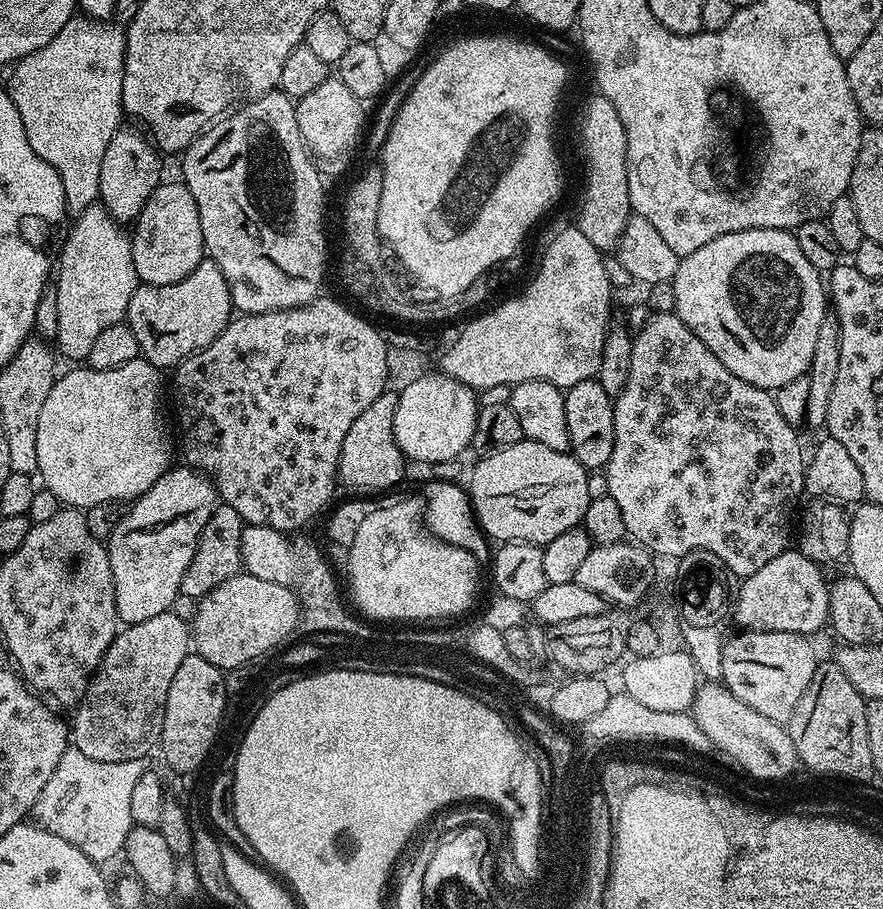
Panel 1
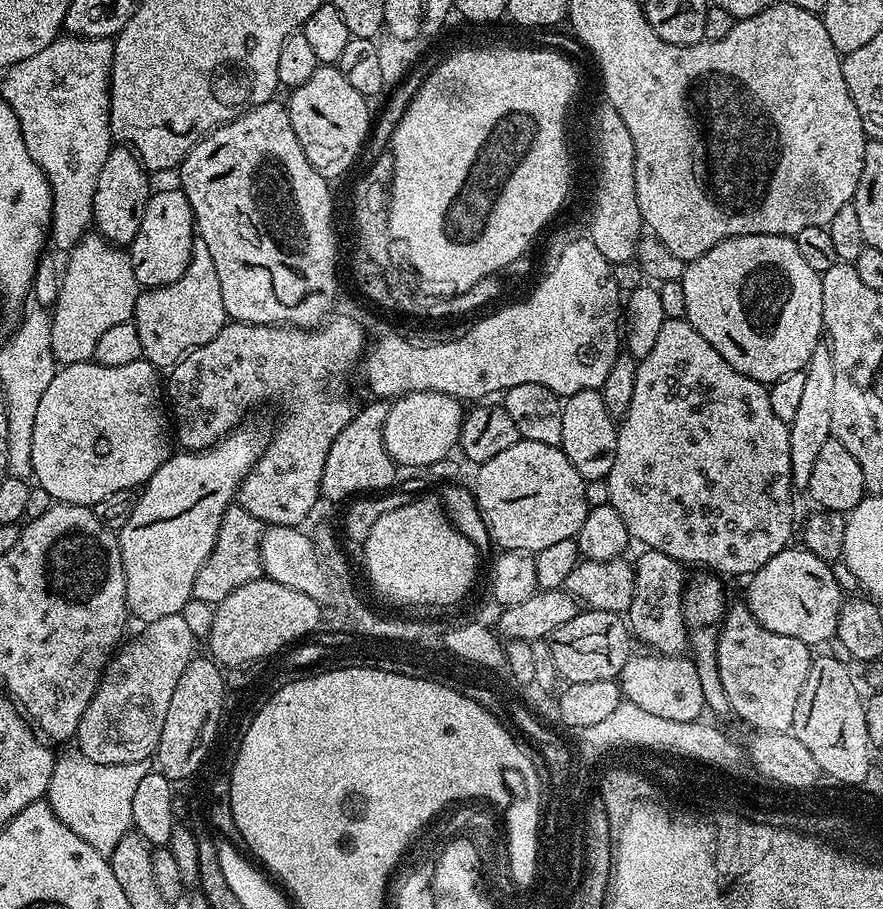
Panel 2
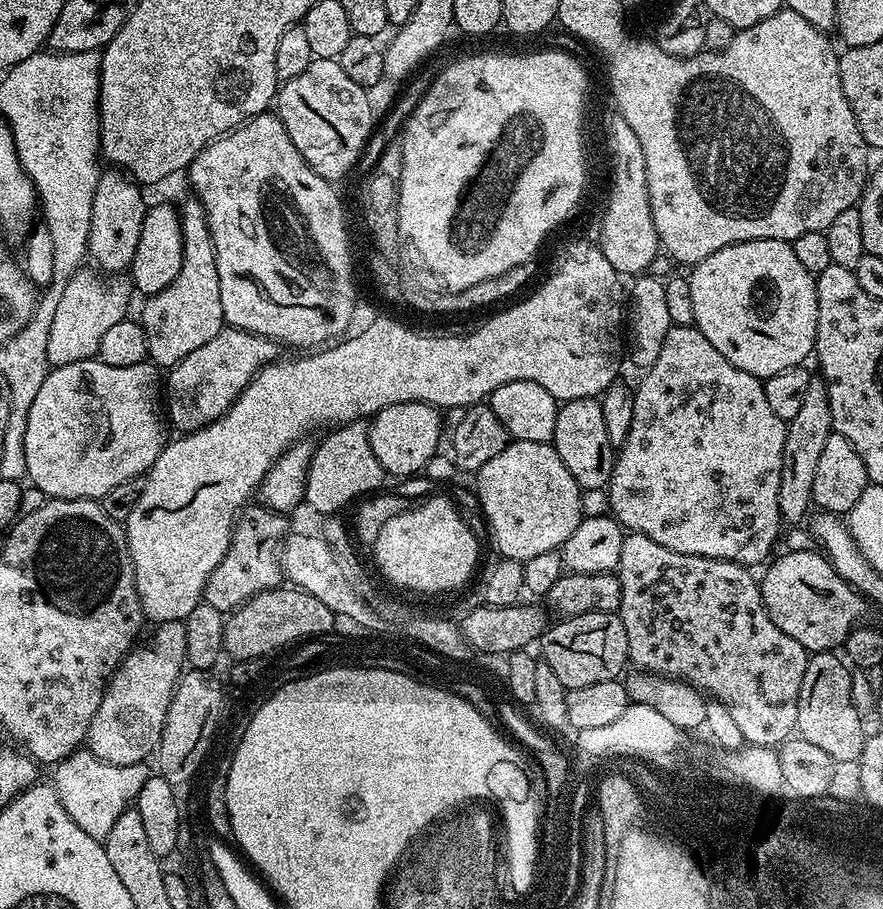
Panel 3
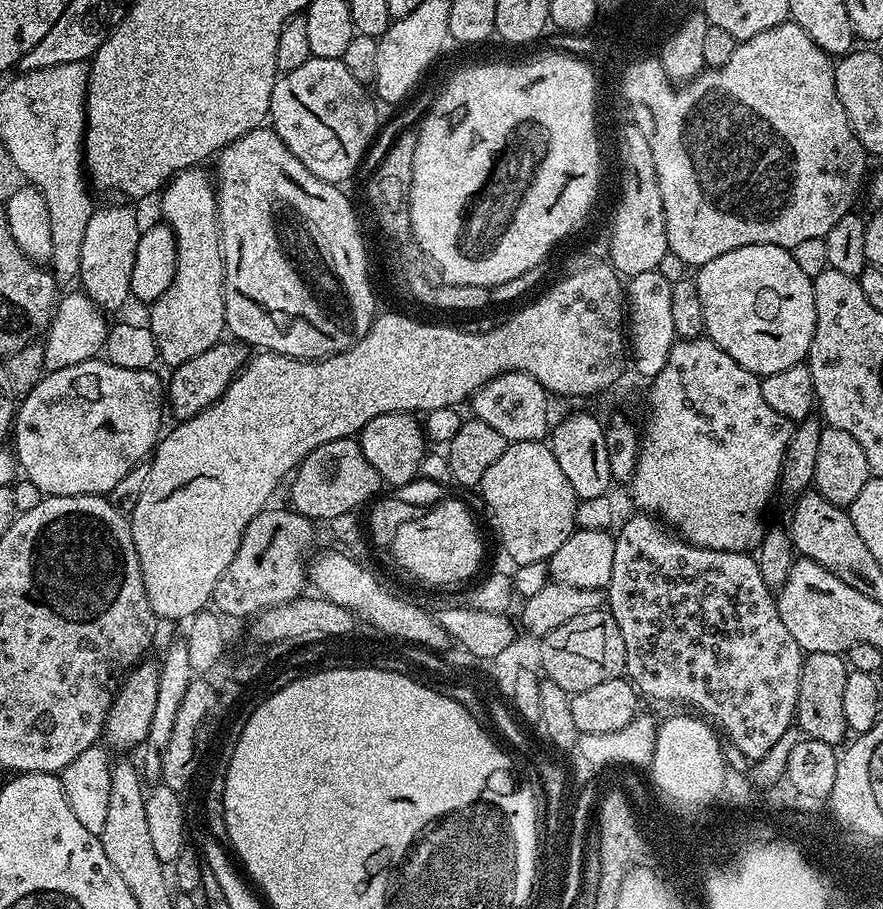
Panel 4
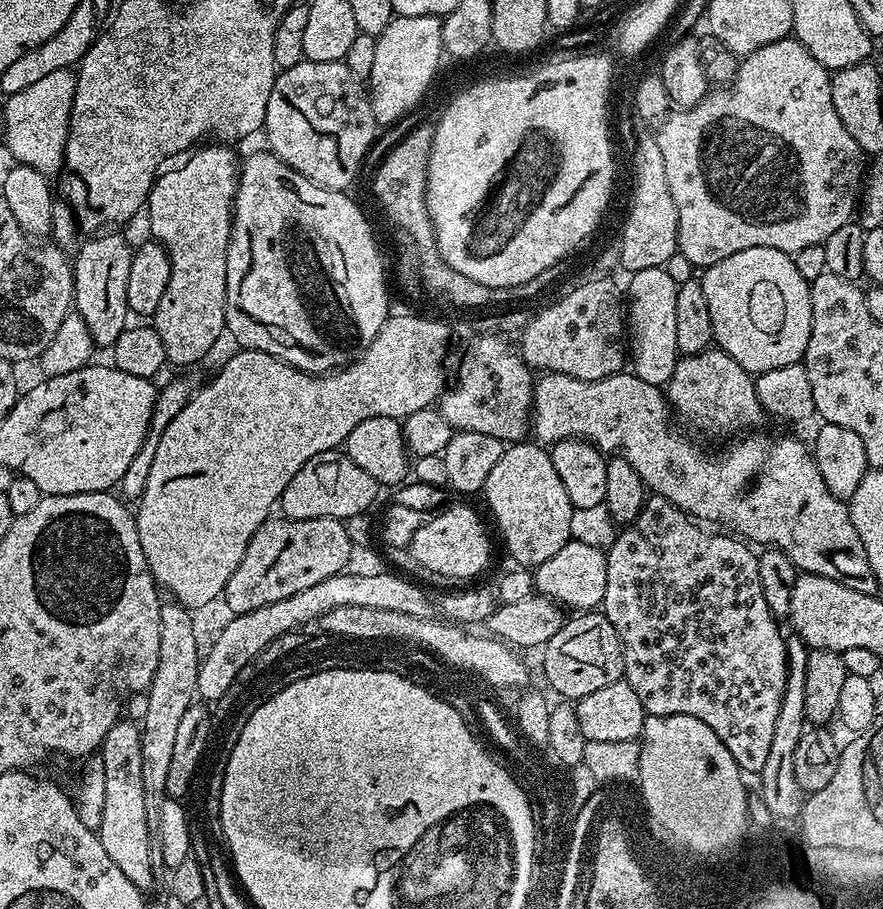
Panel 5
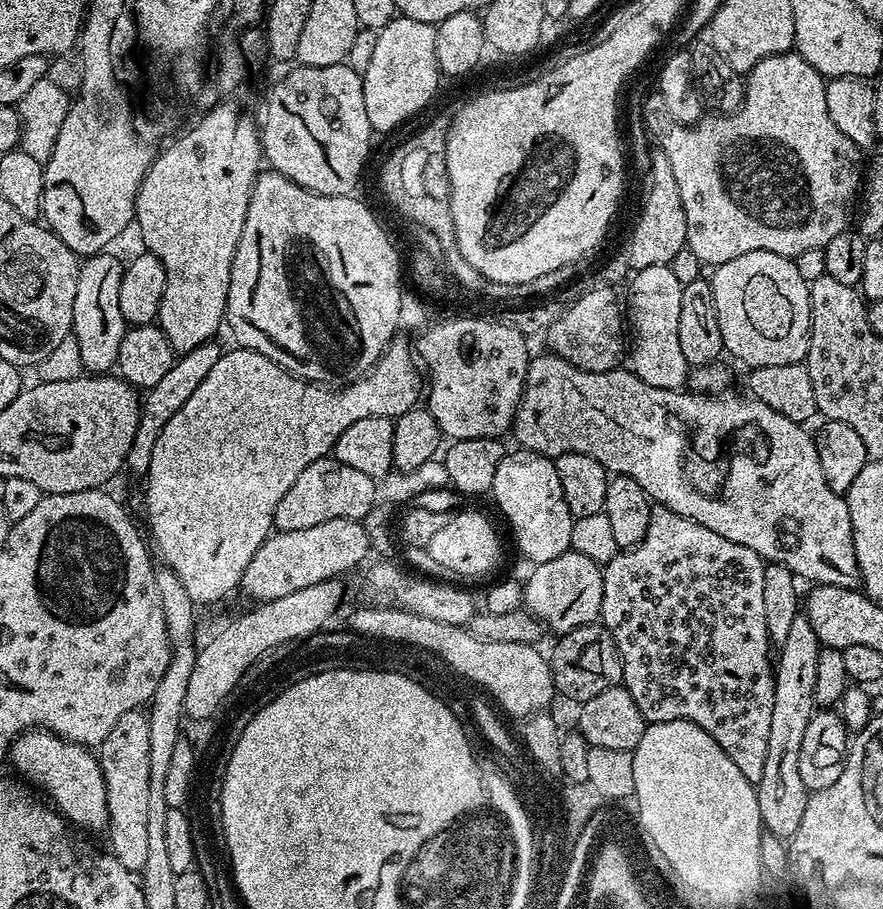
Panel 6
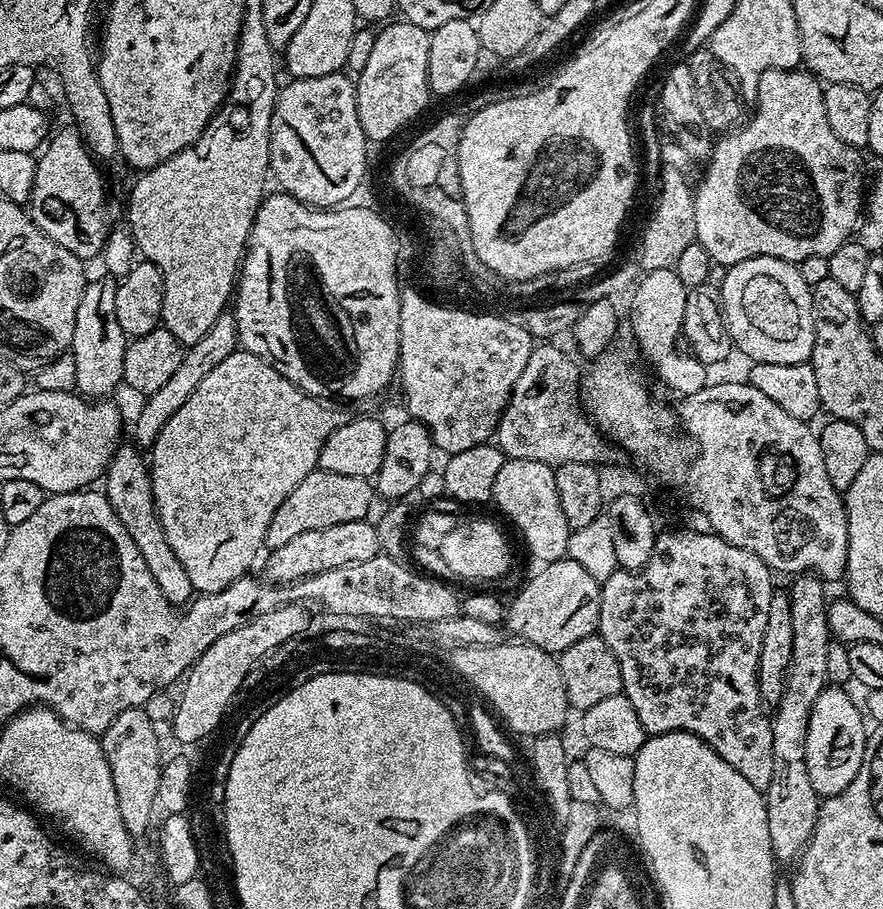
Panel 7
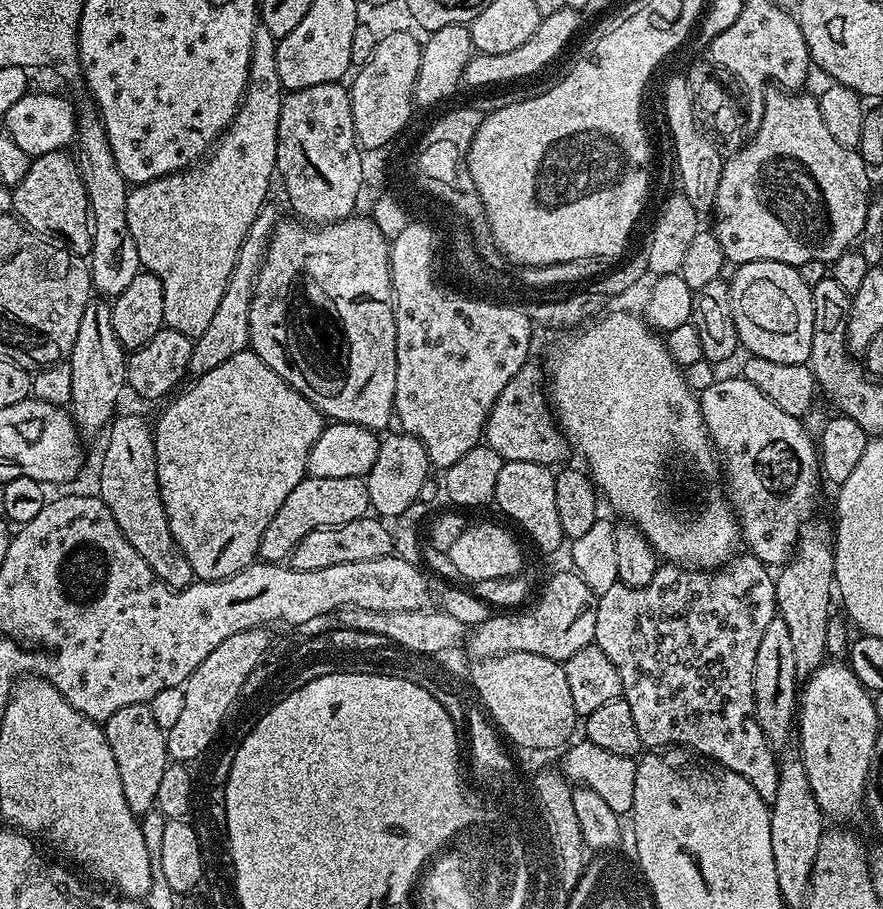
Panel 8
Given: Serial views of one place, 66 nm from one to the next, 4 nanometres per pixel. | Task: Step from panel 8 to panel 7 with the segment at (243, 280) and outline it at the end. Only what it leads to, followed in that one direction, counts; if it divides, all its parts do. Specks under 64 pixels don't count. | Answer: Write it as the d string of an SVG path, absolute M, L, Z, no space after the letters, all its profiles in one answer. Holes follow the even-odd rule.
M226 310L220 315L218 322L214 322L214 326L210 326L210 330L206 330L206 334L202 334L202 338L198 338L198 342L185 347L182 366L178 366L177 372L159 390L154 390L154 394L143 397L144 405L141 406L140 413L136 416L136 425L132 428L133 434L136 435L134 443L137 448L151 450L162 426L166 426L166 422L170 422L170 418L174 418L174 414L178 414L178 410L182 410L182 405L189 400L190 394L194 394L194 390L198 390L202 378L206 378L206 374L210 374L210 370L214 370L214 366L226 362L226 358L230 358L230 354L237 351L239 343L240 335L235 315Z

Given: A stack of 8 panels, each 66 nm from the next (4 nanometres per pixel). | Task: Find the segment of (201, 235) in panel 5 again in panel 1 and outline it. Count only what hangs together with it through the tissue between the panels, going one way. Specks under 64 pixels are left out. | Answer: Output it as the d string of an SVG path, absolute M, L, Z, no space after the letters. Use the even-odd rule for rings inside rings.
M205 258L182 282L170 286L140 284L134 298L130 298L126 323L138 338L143 359L158 369L172 370L187 356L210 346L233 316L228 279L213 260Z

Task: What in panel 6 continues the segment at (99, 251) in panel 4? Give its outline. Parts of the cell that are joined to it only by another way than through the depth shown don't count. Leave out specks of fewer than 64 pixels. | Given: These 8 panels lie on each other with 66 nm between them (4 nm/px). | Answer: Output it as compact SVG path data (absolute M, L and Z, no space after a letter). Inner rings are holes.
M111 251L99 252L96 256L87 257L81 263L78 274L78 294L74 294L74 318L72 319L71 335L78 342L78 351L82 354L84 372L88 374L108 374L115 369L118 358L118 346L122 346L122 338L126 325L122 318L122 306L118 306L118 290L122 290L122 278L125 265L120 264L116 256L111 256Z

